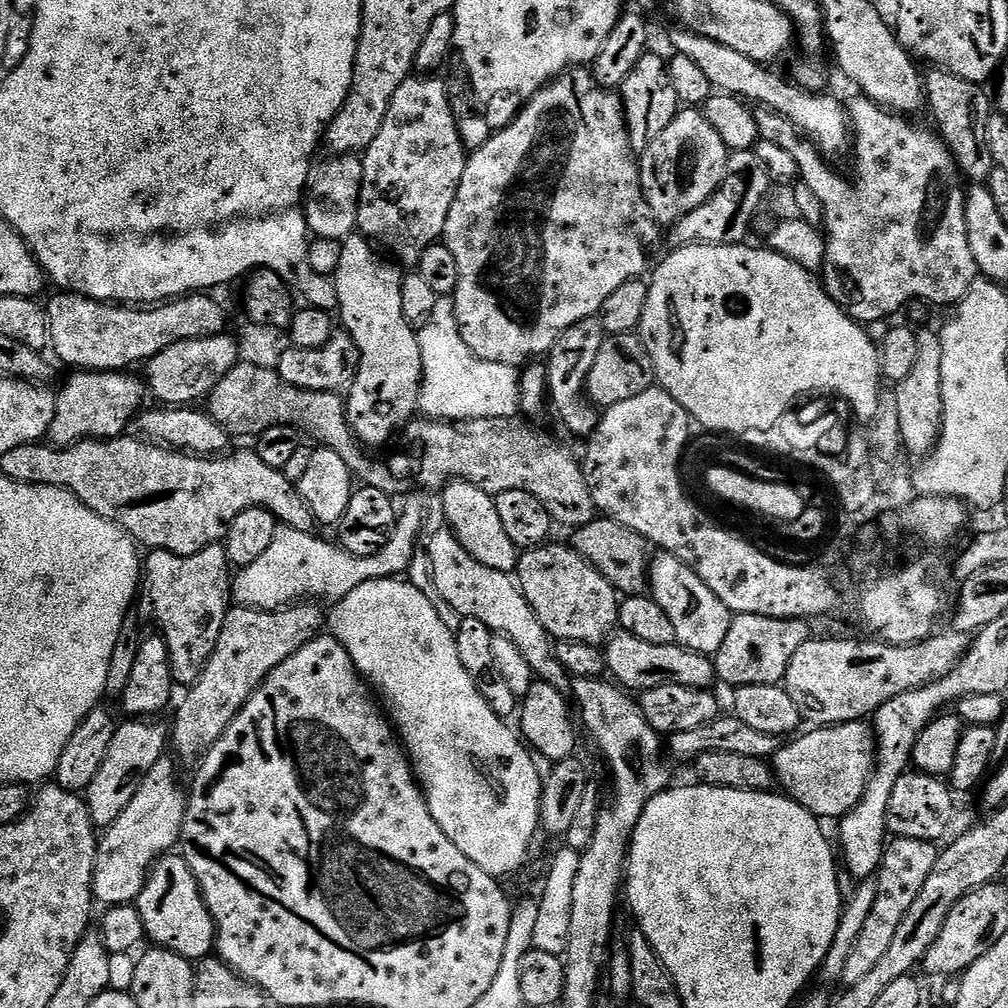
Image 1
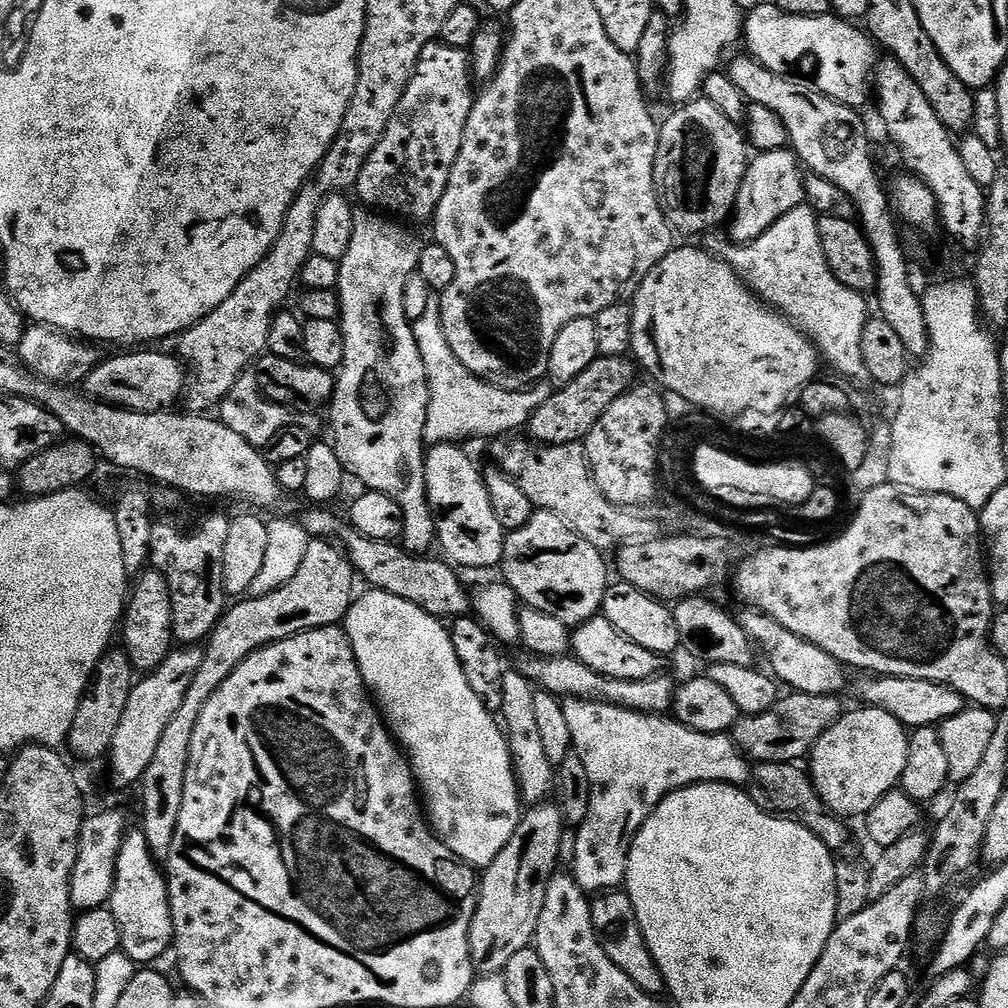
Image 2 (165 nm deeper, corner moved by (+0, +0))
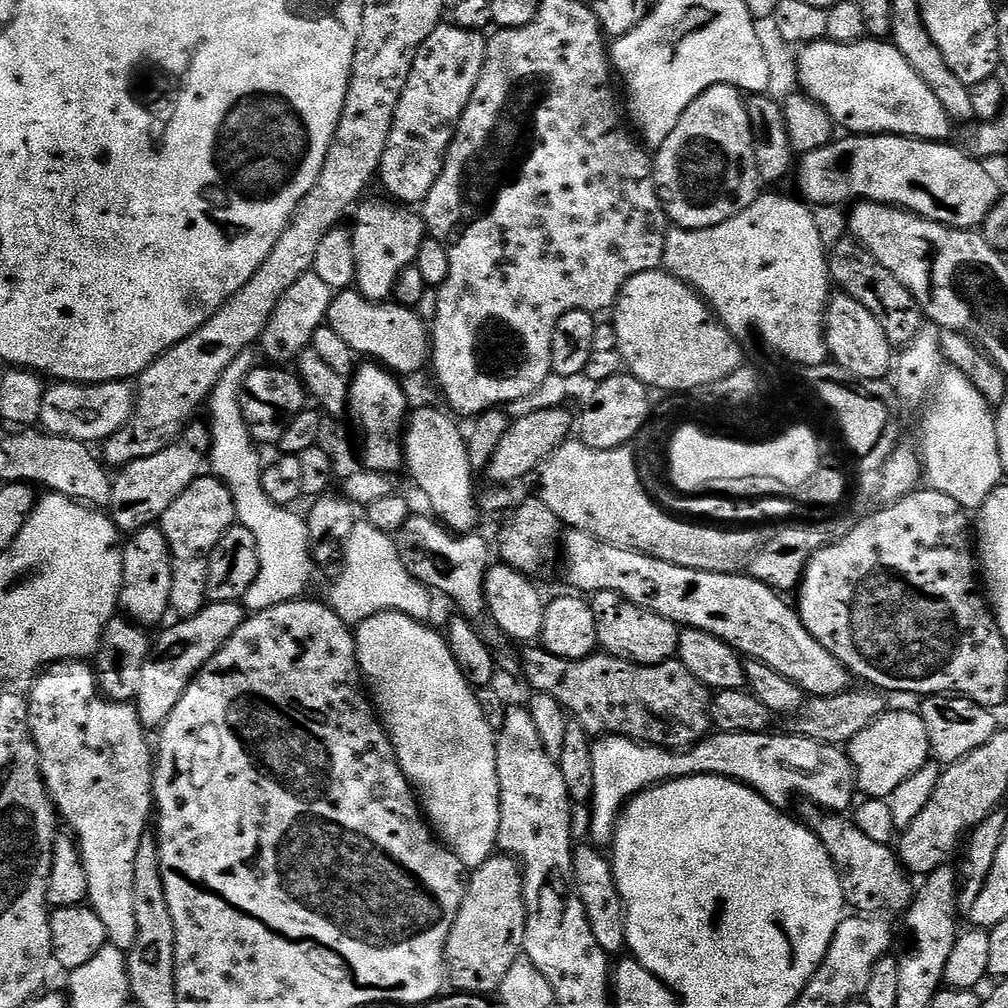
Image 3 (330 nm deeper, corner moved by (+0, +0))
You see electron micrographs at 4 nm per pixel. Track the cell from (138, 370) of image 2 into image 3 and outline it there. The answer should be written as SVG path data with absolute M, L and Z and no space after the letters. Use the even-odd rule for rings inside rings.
M115 380L102 384L56 382L45 387L40 407L40 424L45 432L62 438L81 440L92 446L95 445L95 440L103 442L128 424L135 408L135 397L135 389L129 381Z

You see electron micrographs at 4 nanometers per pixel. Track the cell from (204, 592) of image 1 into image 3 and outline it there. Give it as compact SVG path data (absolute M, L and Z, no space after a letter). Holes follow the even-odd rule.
M211 474L199 476L178 498L166 514L158 521L159 528L170 542L174 586L170 590L171 611L177 617L187 618L198 614L209 603L208 598L208 559L223 538L224 532L237 523L236 507L232 491L221 480Z

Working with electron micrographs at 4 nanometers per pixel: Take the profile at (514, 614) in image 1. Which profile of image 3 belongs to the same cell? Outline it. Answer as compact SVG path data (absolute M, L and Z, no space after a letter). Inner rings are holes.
M717 731L699 740L693 748L683 750L656 748L625 736L599 737L592 745L594 782L590 799L592 821L588 824L591 843L611 845L616 821L630 800L647 788L683 776L725 776L728 780L737 780L781 810L789 807L791 796L804 796L800 798L820 805L825 812L844 814L853 807L858 796L856 771L841 745L795 734L772 735L771 731L758 734Z

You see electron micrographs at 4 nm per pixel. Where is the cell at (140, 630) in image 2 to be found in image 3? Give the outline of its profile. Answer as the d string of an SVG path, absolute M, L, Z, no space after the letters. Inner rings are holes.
M159 526L143 528L131 533L123 545L122 578L124 584L120 587L119 611L139 624L145 630L152 630L155 624L163 625L164 619L170 616L172 603L170 590L174 586L174 570L170 542L166 542L166 534Z

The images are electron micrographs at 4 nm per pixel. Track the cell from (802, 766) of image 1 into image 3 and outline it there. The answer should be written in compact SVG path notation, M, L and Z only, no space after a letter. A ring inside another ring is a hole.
M916 710L885 711L884 715L866 726L862 734L858 734L846 745L846 751L856 771L859 791L874 800L883 800L894 794L894 790L898 790L898 786L902 786L902 782L914 774L914 770L922 770L922 766L930 760L926 726Z

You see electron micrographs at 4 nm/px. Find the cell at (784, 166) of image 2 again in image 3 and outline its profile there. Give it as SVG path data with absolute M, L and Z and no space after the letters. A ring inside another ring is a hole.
M848 134L845 140L822 146L818 150L810 150L799 157L798 167L794 172L796 184L800 187L799 195L809 205L845 204L861 200L872 200L876 204L891 204L925 216L947 228L963 228L976 230L981 227L1002 195L1002 189L996 185L996 180L983 168L981 161L975 155L955 148L952 142L933 142L930 140L914 140L911 136L858 136Z

